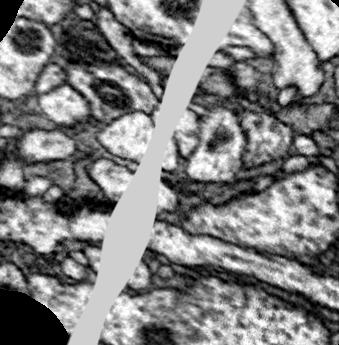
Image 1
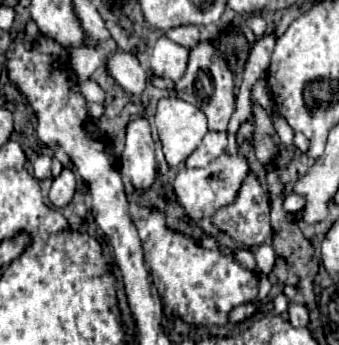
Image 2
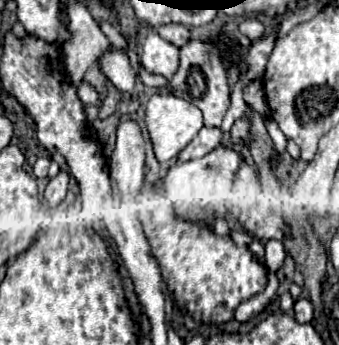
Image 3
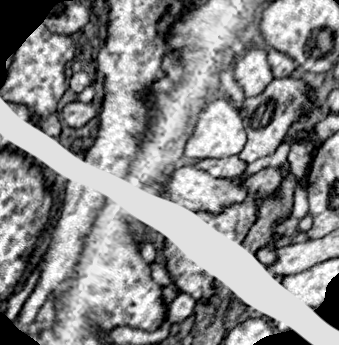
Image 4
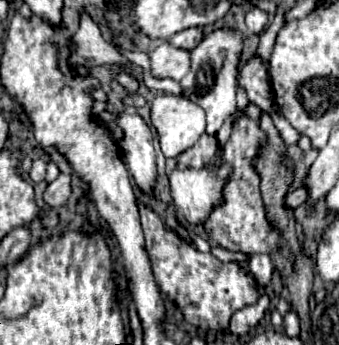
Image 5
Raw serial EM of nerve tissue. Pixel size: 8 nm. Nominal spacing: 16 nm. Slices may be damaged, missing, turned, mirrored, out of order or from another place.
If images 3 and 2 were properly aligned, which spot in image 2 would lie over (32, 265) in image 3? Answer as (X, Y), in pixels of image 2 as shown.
(27, 268)

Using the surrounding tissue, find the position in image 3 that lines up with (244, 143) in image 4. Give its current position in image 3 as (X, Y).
(201, 114)

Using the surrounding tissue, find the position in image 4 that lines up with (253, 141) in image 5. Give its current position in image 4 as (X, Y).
(270, 191)

